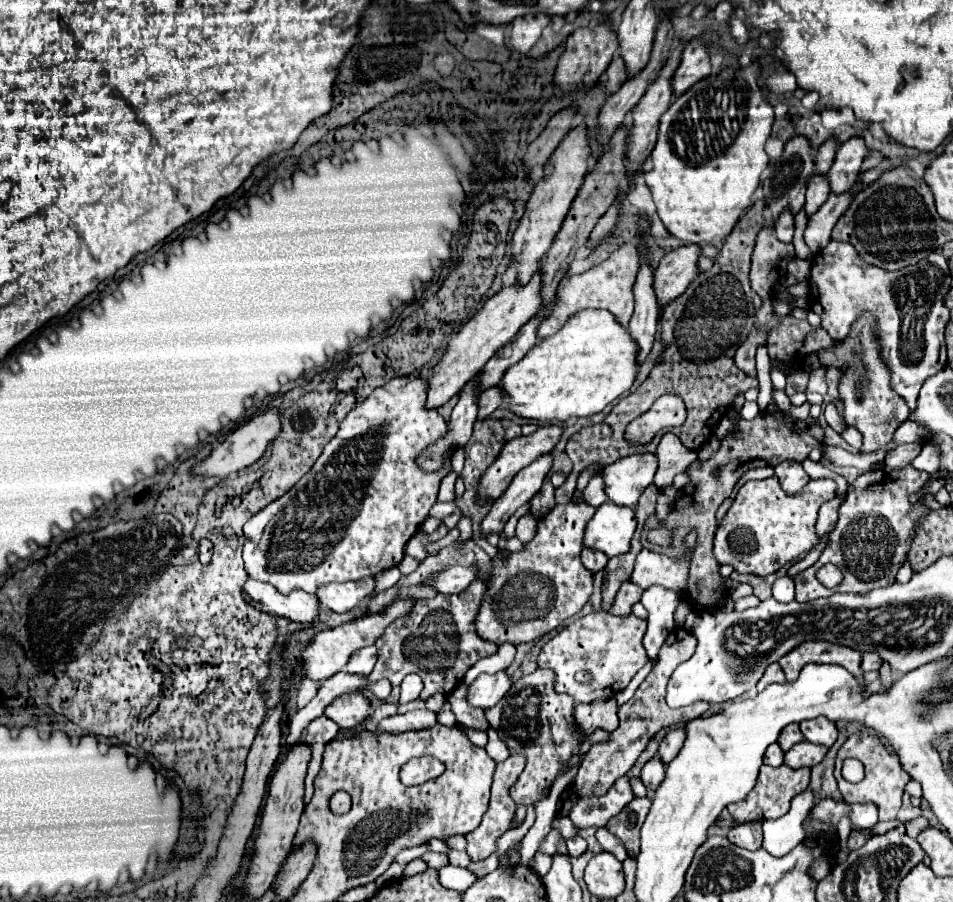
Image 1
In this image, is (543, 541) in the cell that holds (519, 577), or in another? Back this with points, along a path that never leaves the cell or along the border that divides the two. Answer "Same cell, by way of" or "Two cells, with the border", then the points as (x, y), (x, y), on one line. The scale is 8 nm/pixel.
Same cell, by way of (531, 558)

